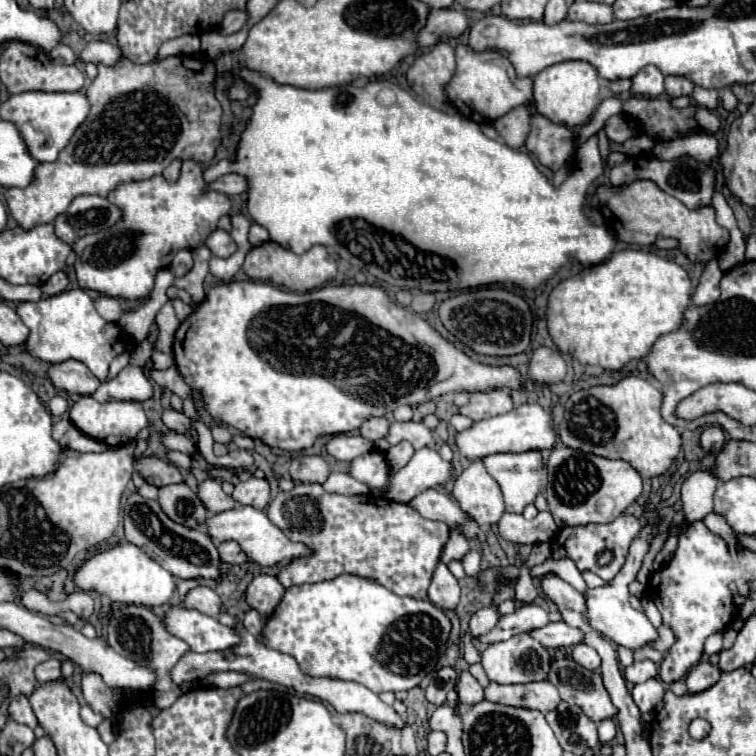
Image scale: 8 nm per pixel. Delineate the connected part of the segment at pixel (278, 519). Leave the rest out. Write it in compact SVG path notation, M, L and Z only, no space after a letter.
M297 483L293 491L279 493L267 507L269 519L285 533L295 535L299 533L299 541L309 545L315 555L305 559L295 559L291 565L283 567L277 579L283 587L303 585L303 583L319 583L325 579L335 579L339 575L357 575L371 579L395 595L413 597L413 599L427 599L427 587L431 583L431 575L439 563L441 549L445 547L451 529L447 523L431 521L421 517L415 509L405 503L377 499L373 495L335 495L327 493L319 483Z

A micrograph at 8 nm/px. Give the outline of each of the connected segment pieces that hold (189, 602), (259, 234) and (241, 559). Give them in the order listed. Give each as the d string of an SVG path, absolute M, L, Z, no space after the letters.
M197 585L195 589L191 589L185 595L183 605L187 609L197 609L197 611L209 615L209 617L217 617L219 611L221 611L221 599L219 599L219 595L213 589L205 587L205 585Z
M251 223L251 231L249 231L249 243L253 245L253 247L257 247L259 243L265 243L269 239L269 233L261 227L261 225L257 225L257 223Z
M223 541L217 545L217 549L221 555L221 561L227 561L231 565L241 565L247 561L247 555L239 547L239 543L235 543L235 541Z

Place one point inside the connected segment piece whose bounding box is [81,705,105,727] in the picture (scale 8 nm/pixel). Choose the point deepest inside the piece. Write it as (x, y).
(90, 717)

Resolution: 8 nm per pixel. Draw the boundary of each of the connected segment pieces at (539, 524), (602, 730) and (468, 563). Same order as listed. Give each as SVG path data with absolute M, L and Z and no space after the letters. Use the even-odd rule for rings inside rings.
M549 511L539 513L533 521L527 521L523 515L505 513L499 521L499 535L511 543L535 545L553 541L557 535L557 525Z
M603 719L599 723L599 739L601 739L601 743L611 741L613 737L615 737L615 723L613 723L613 719Z
M471 549L471 551L465 555L465 559L461 561L461 563L463 563L463 569L465 569L465 573L467 573L469 577L477 577L477 575L481 573L479 561L481 561L481 557L479 557L479 553L473 551L473 549Z

